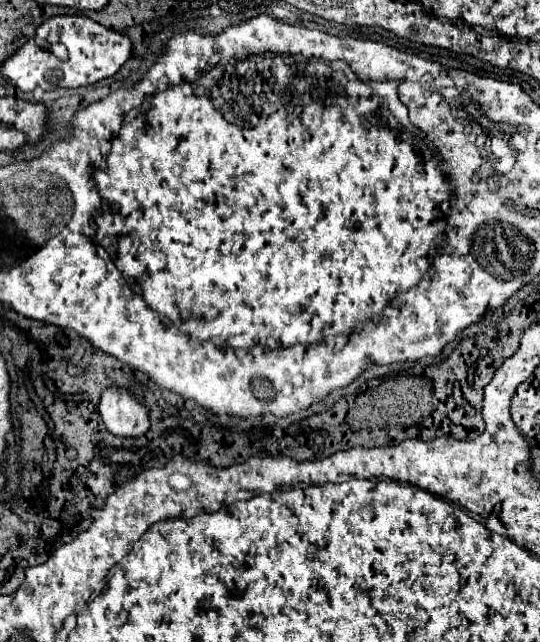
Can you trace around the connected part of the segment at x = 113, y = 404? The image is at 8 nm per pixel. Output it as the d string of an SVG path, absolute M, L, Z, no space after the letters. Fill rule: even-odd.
M109 387L101 395L99 415L107 431L117 437L141 437L149 431L147 409L125 389Z

